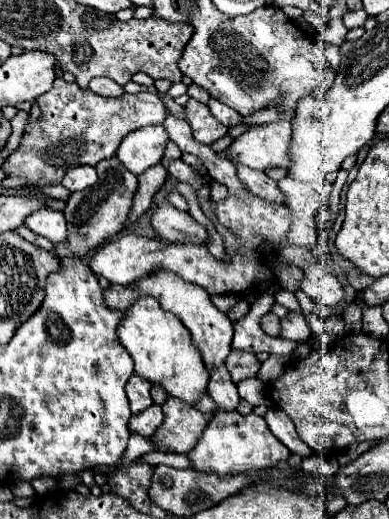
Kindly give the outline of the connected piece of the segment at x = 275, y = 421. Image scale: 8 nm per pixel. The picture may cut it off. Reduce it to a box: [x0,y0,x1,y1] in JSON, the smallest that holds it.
[265,408,313,458]

